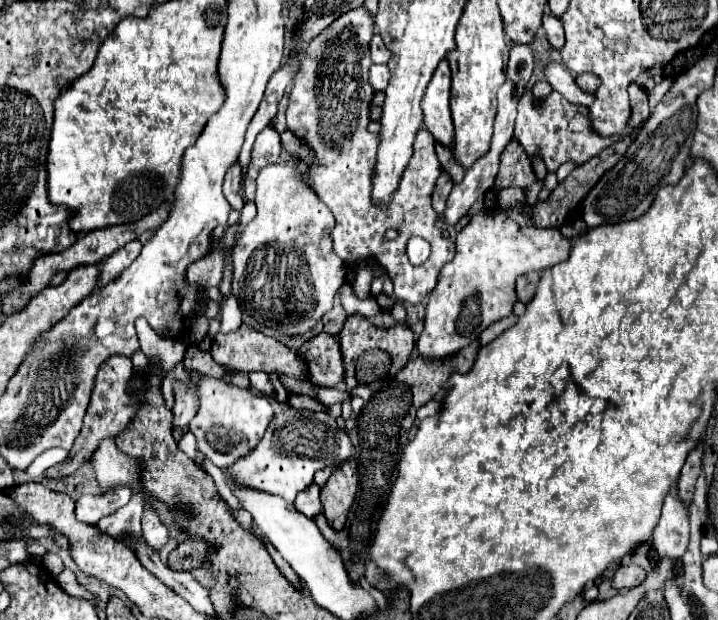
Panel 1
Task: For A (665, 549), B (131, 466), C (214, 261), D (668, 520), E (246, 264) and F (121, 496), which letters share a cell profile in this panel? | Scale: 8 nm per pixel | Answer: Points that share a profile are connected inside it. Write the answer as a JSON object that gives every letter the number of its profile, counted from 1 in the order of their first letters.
{"A":1,"B":2,"C":3,"D":1,"E":4,"F":5}

